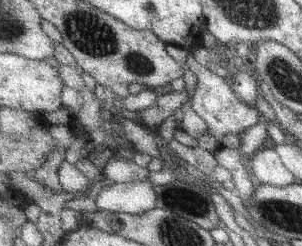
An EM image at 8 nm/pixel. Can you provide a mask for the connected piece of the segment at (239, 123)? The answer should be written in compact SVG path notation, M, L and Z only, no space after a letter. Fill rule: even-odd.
M192 51L185 56L185 64L193 71L198 83L192 96L191 108L209 123L209 134L214 138L223 139L227 133L240 135L247 128L256 126L262 121L262 114L255 108L243 102L232 88L231 79L219 77L214 70L209 70L195 61Z

